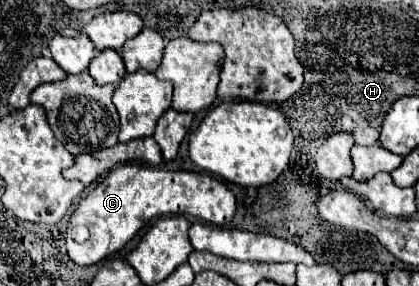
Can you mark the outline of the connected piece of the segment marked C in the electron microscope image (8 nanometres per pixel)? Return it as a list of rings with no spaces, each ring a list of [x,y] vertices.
[[[122,164],[114,168],[90,194],[86,194],[70,216],[66,230],[68,258],[78,266],[92,266],[122,250],[138,230],[152,218],[178,214],[224,226],[236,212],[234,194],[218,178],[206,172],[164,170],[142,164]]]

